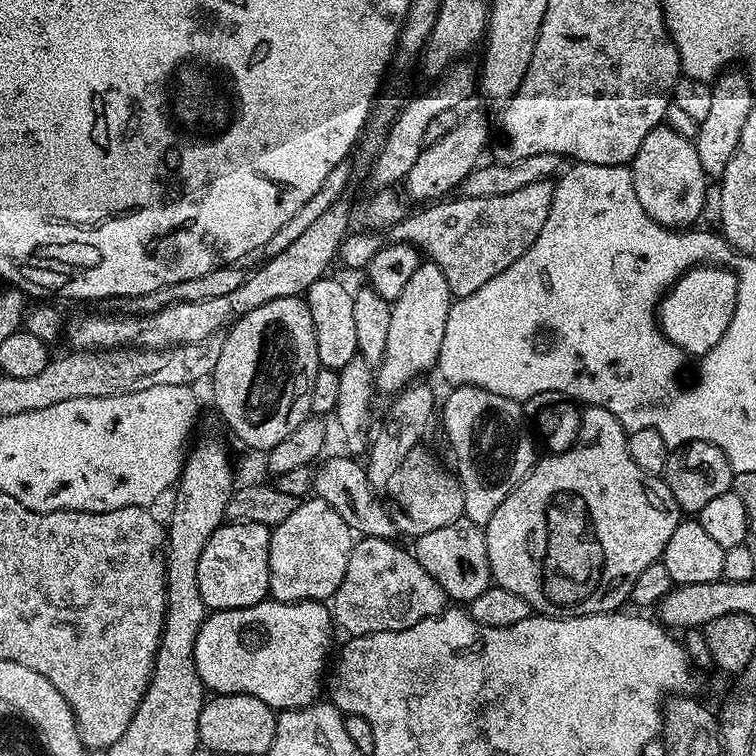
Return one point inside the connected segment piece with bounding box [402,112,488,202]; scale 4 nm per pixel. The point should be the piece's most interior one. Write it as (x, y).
(443, 166)

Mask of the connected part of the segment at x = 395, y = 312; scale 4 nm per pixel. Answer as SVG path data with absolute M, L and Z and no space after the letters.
M422 262L414 275L406 281L402 294L391 301L390 331L386 337L386 352L382 362L375 369L374 384L387 394L395 394L419 381L423 372L437 367L442 338L446 334L446 318L450 314L454 297L442 270L431 262Z

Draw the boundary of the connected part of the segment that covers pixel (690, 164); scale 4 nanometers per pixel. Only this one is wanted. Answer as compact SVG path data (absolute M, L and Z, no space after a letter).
M667 126L652 128L650 134L642 138L642 146L638 146L638 154L634 154L630 167L634 194L638 194L642 210L646 210L654 222L663 228L688 230L695 225L692 223L700 220L703 198L706 197L710 180L704 175L693 141Z

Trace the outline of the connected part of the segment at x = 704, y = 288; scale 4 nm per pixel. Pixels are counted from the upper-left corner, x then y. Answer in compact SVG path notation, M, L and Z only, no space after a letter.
M697 266L689 268L664 294L658 309L658 323L665 338L678 346L689 357L705 356L726 334L726 326L734 318L738 282L736 274L729 268Z

